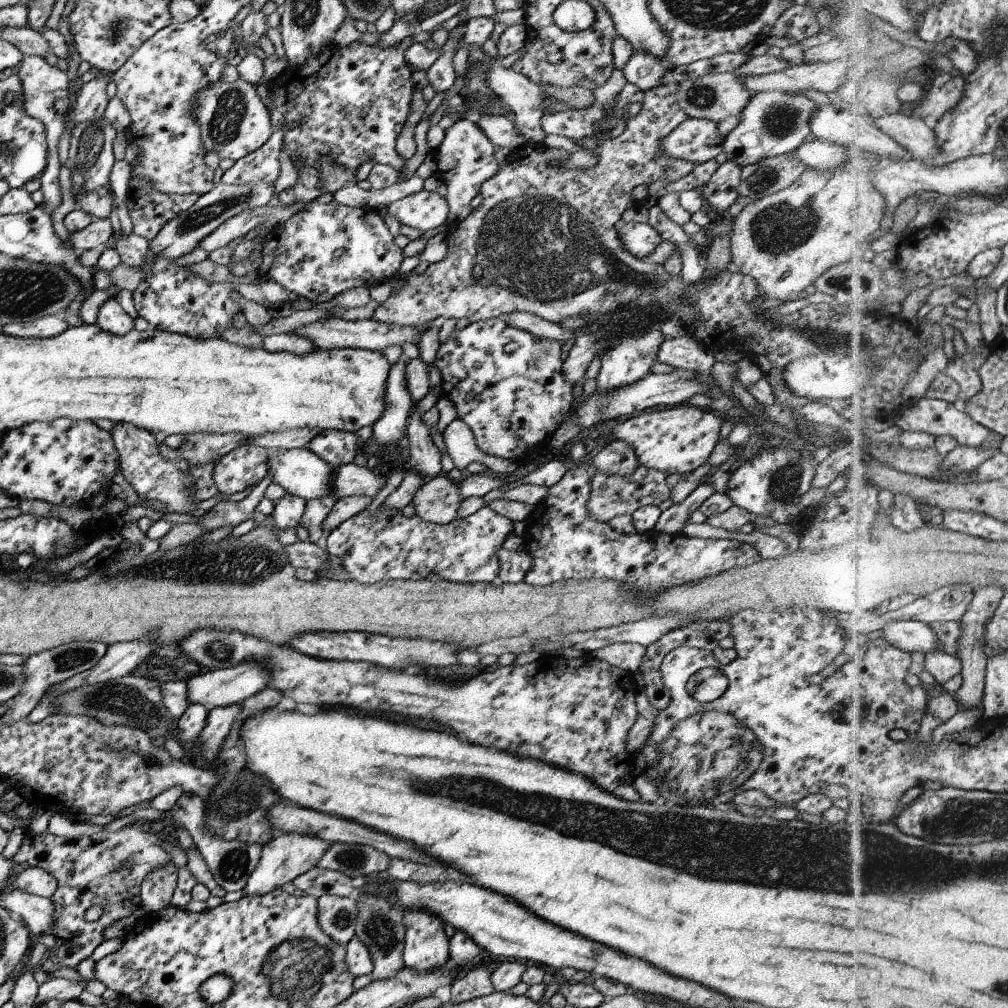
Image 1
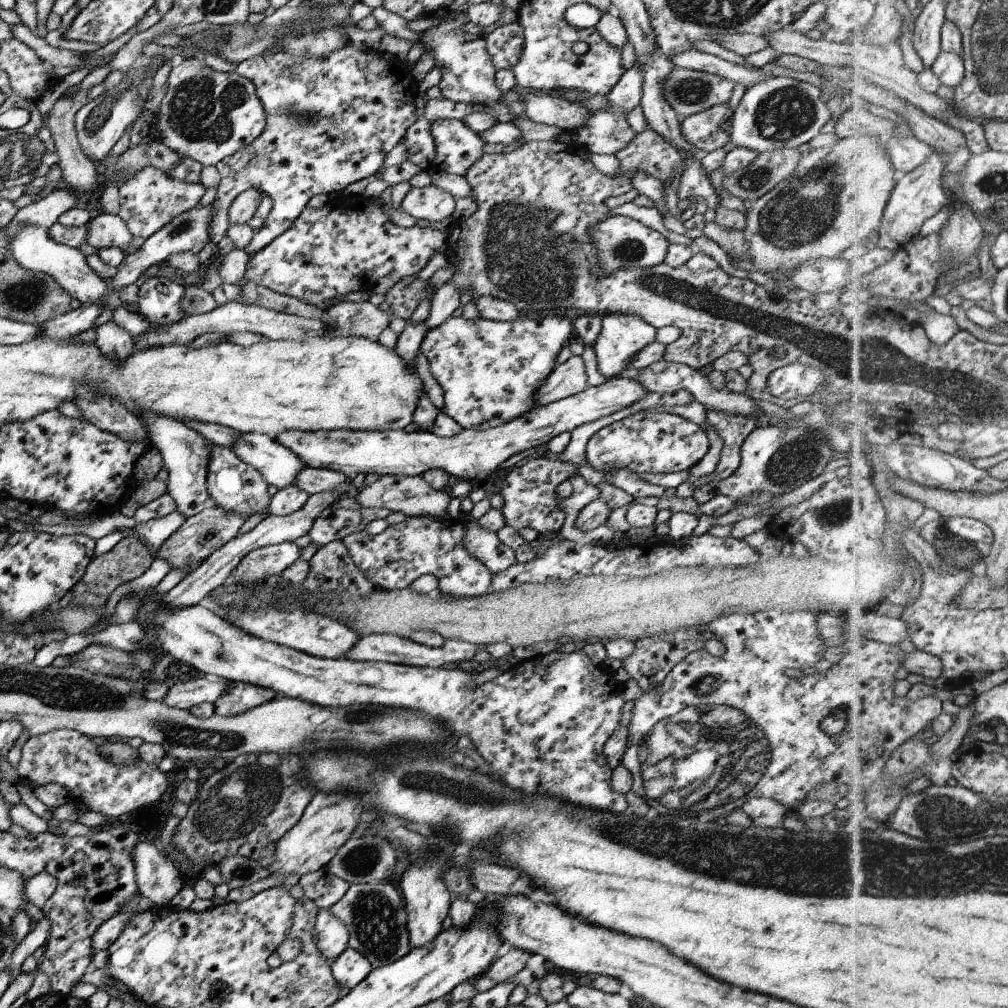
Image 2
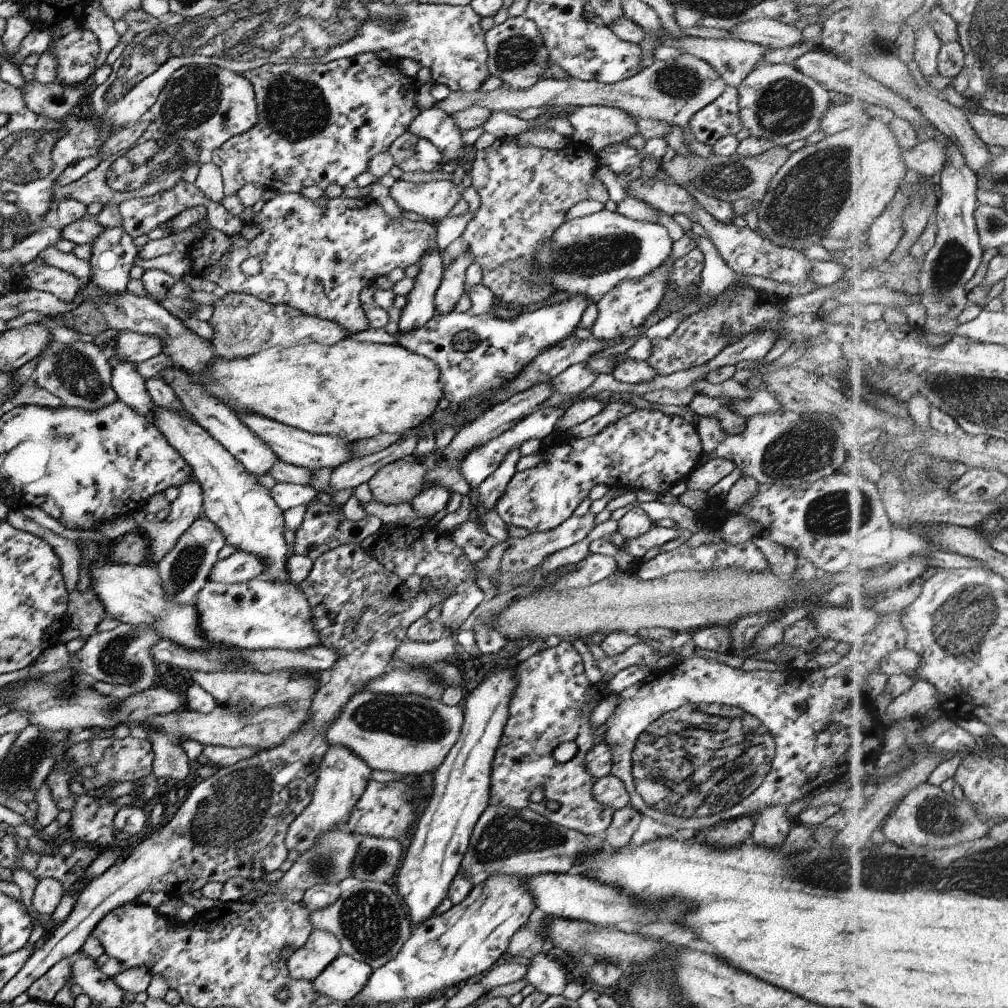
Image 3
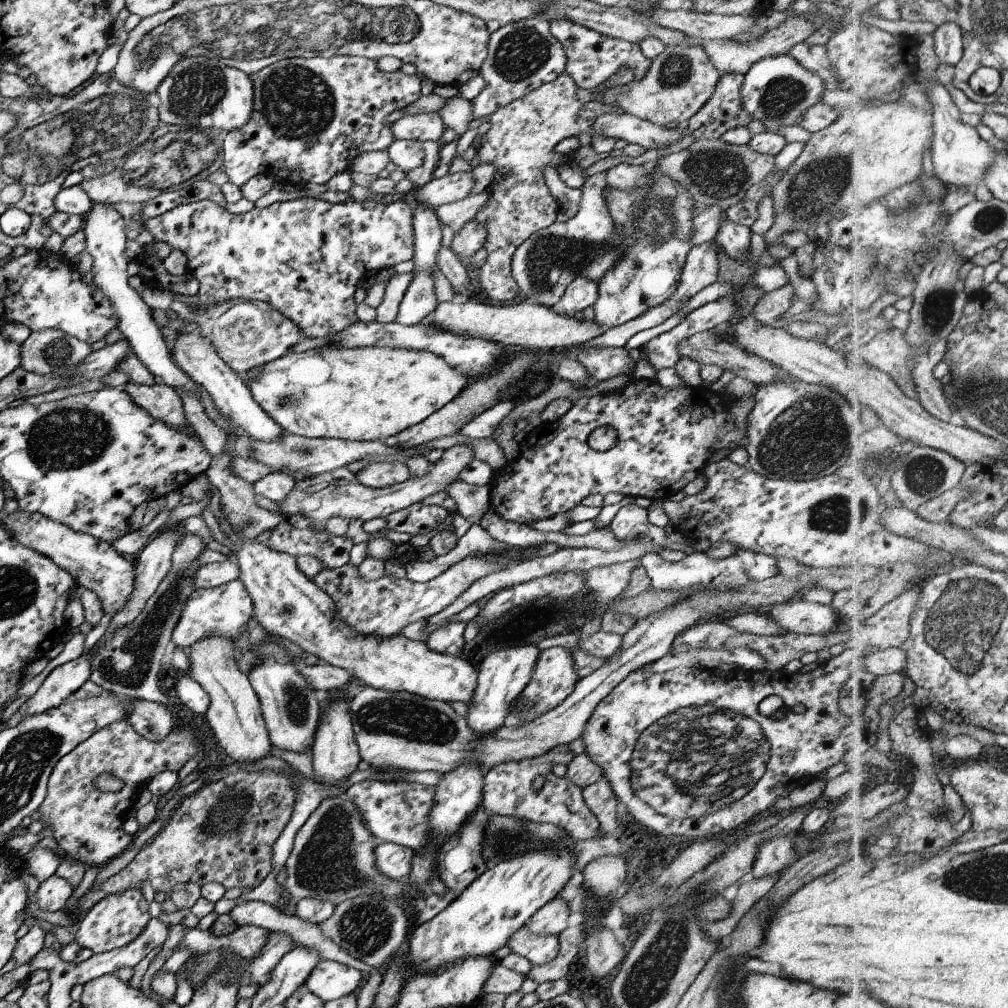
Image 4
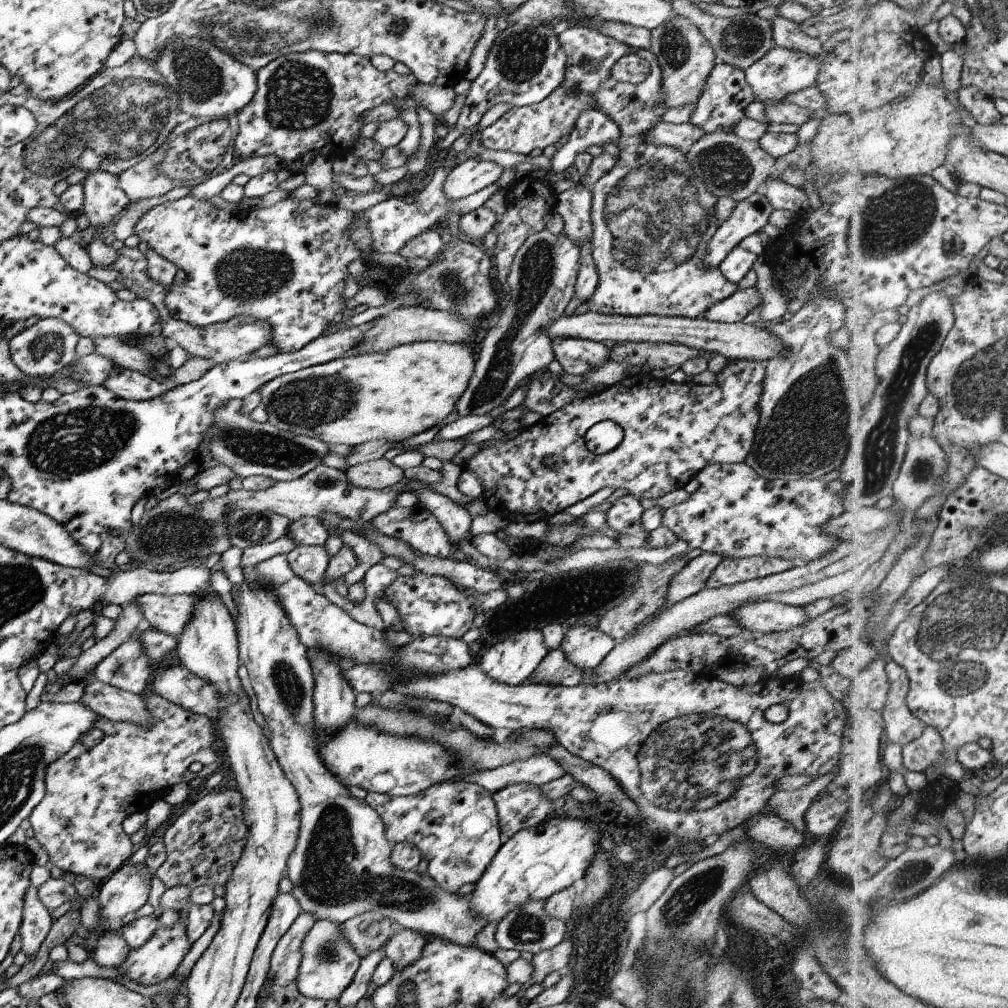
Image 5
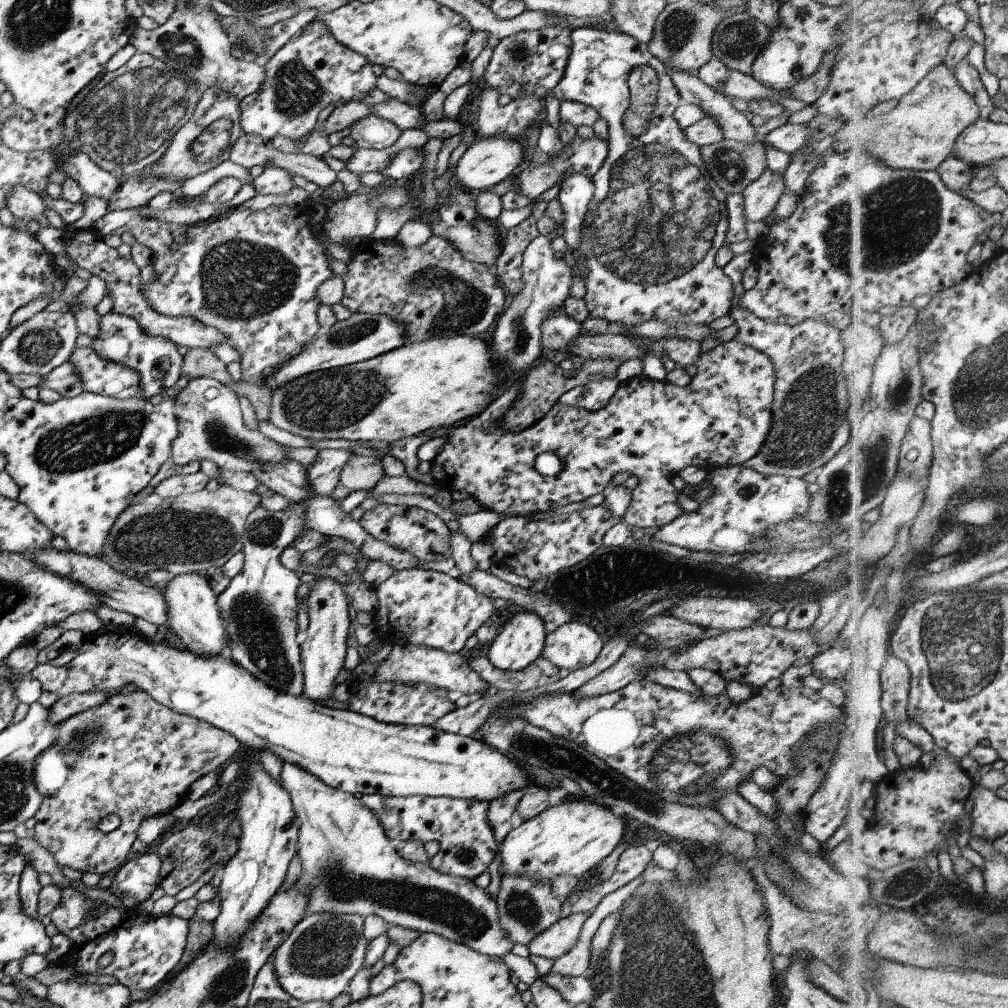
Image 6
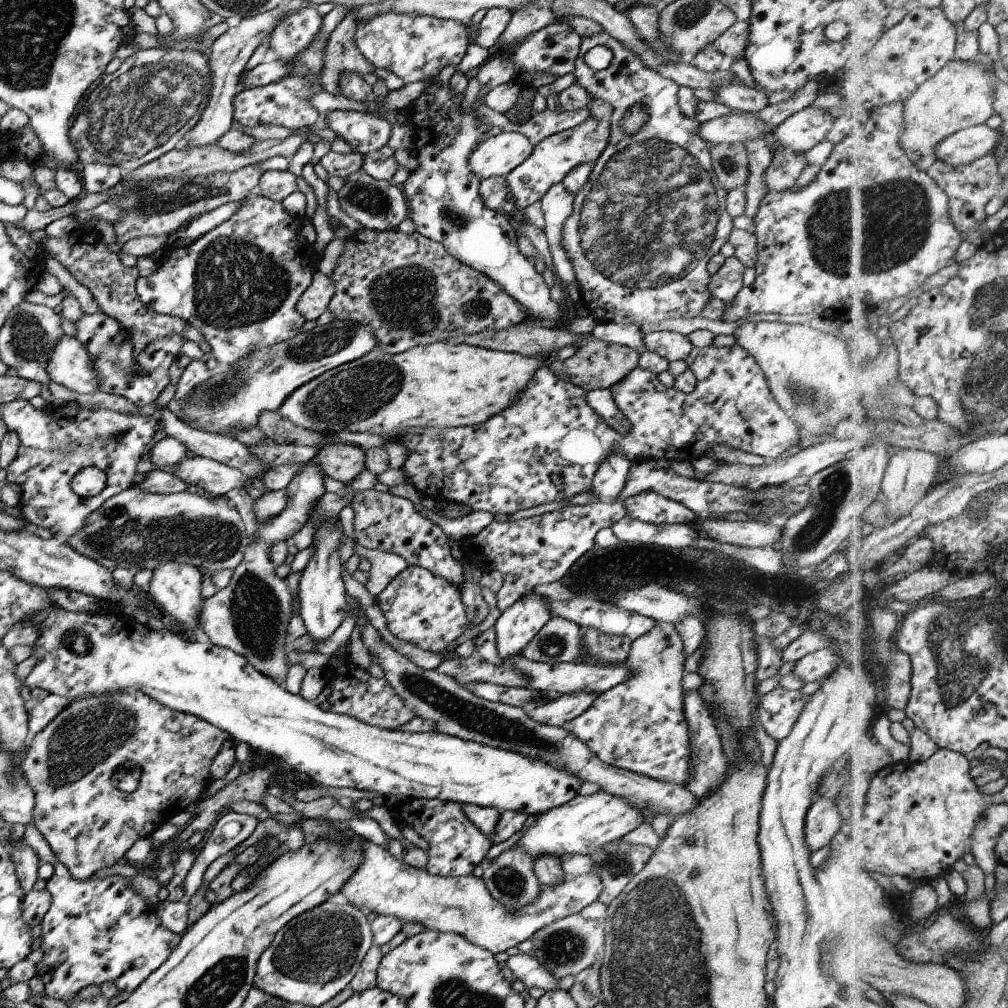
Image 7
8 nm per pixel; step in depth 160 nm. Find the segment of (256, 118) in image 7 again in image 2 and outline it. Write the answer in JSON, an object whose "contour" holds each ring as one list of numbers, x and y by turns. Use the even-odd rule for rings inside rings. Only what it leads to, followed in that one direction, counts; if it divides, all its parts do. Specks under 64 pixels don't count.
{"contour":[[350,43,328,54,325,59,294,57,280,52,259,55,236,64,233,72,253,83,265,113,266,124,252,143,214,164,220,181,208,222,210,242,216,245,226,234,229,205,244,190,257,189,261,193,265,192,272,200,268,215,245,248,250,256,286,231,308,201,317,197,323,199,333,192,339,194,347,184,373,176,381,166,386,152,401,142,407,127,418,119,414,105,417,82,406,68,404,61,395,56,382,58,378,52,360,51]]}

